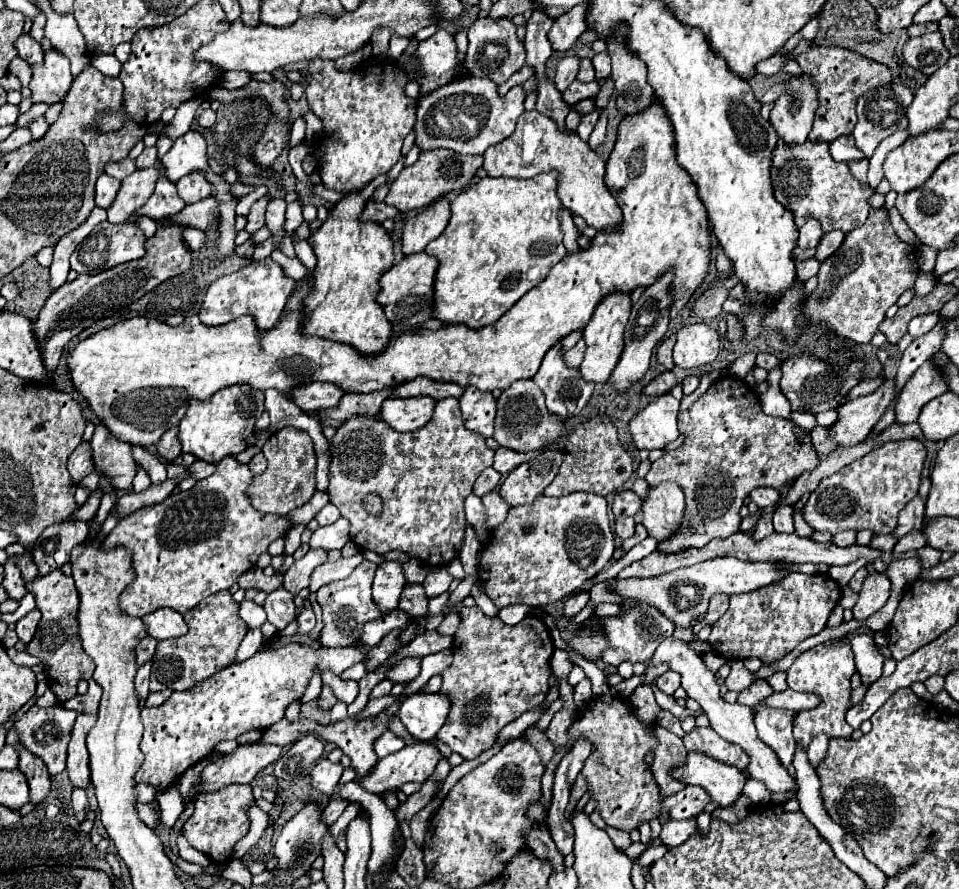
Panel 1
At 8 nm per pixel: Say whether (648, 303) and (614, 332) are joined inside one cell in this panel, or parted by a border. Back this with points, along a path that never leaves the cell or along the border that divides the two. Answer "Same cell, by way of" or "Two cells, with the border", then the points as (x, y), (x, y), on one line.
Two cells, with the border (609, 380), (615, 366), (618, 365), (619, 358), (622, 356), (622, 351), (625, 347), (624, 333), (633, 306)

